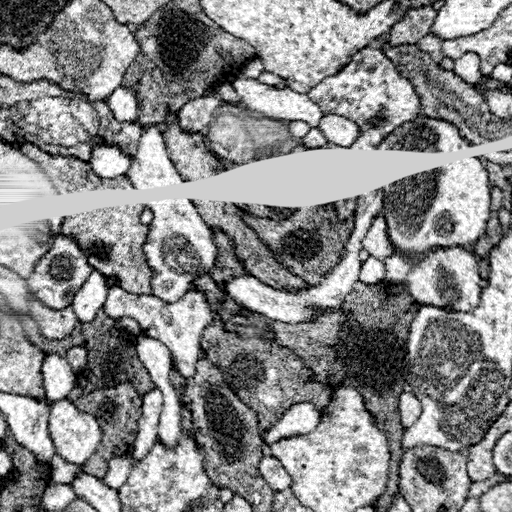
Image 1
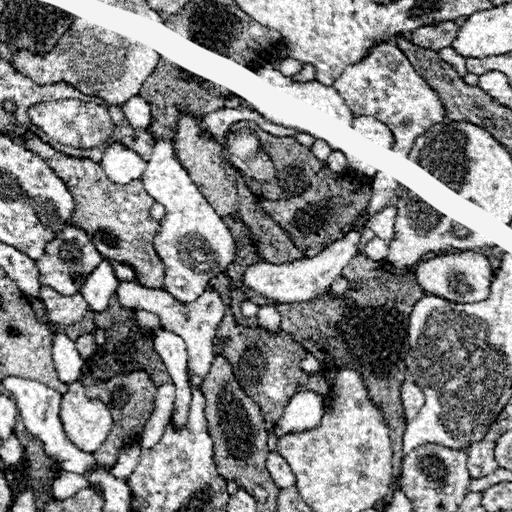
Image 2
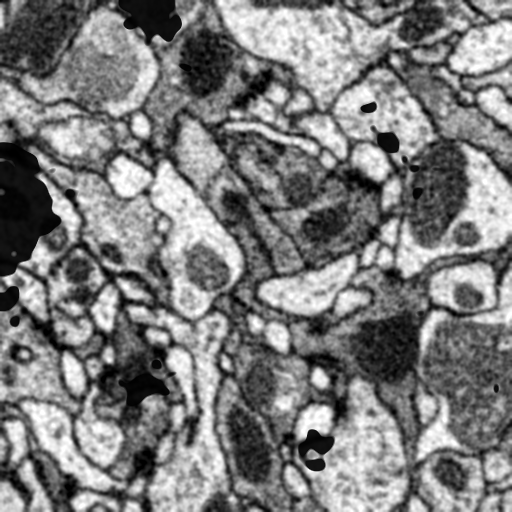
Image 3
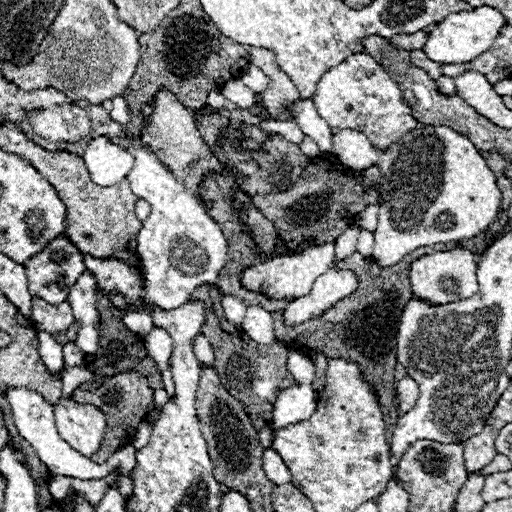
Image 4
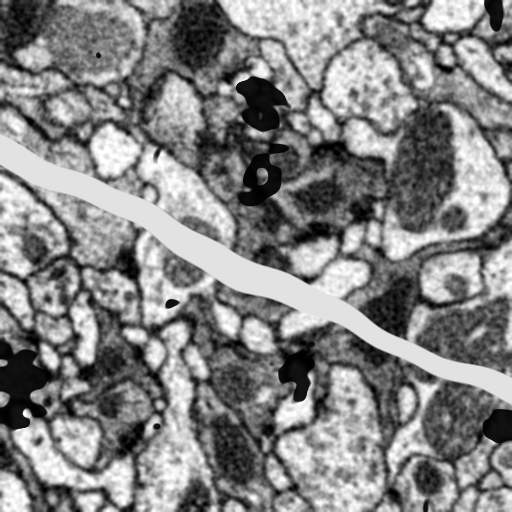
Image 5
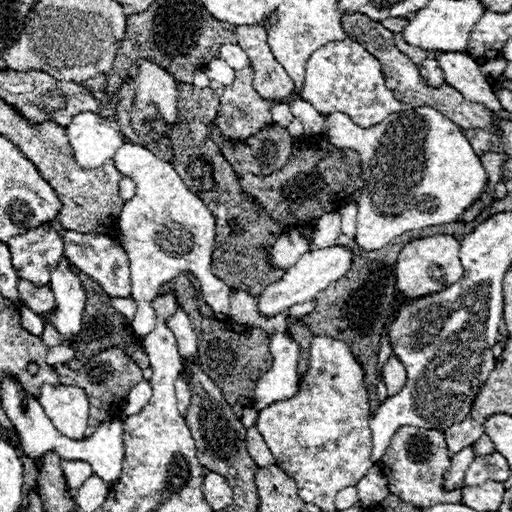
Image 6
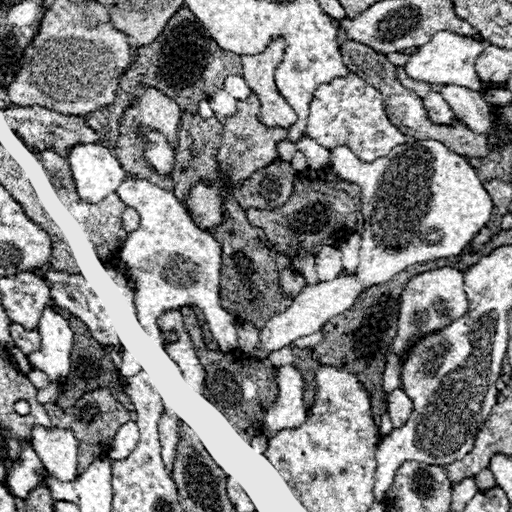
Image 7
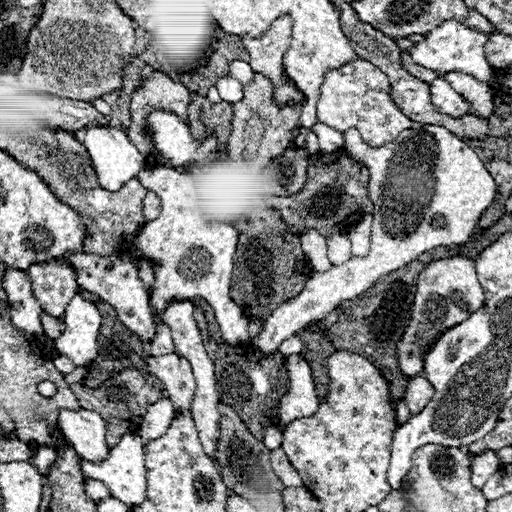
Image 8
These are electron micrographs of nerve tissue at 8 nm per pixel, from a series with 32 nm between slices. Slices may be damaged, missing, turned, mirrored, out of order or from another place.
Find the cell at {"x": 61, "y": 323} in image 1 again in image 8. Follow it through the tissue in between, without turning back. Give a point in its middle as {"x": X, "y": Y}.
{"x": 52, "y": 328}

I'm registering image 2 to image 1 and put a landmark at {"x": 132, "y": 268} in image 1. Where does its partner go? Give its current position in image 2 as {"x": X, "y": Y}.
{"x": 146, "y": 262}

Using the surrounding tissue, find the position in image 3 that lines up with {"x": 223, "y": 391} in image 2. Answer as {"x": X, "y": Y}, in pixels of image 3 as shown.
{"x": 233, "y": 407}

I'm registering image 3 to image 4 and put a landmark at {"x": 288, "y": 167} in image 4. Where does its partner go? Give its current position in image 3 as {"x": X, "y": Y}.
{"x": 308, "y": 181}

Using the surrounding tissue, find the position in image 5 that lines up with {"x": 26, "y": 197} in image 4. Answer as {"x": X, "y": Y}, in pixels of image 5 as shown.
{"x": 25, "y": 218}

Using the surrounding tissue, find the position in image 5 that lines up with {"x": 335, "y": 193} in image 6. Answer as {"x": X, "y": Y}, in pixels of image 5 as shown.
{"x": 357, "y": 202}

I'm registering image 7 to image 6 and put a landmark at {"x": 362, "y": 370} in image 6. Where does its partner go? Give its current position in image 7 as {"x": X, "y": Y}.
{"x": 367, "y": 402}

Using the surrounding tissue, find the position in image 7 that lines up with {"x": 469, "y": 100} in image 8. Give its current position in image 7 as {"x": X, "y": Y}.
{"x": 463, "y": 113}

